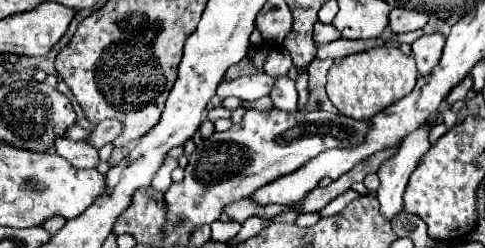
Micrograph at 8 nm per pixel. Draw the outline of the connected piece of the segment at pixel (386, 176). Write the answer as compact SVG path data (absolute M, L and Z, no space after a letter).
M421 126L415 132L411 132L411 136L403 140L399 152L377 170L377 176L381 180L381 186L377 190L377 200L381 204L381 214L387 220L393 220L405 210L403 192L407 180L415 170L417 162L431 148L427 134L429 134L429 126Z

